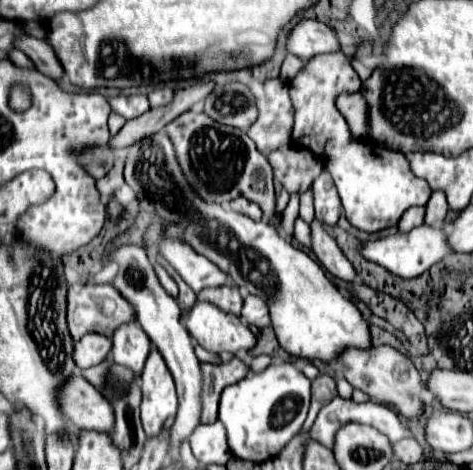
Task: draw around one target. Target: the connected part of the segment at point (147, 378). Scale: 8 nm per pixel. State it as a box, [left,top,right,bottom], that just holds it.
[141,346,177,436]

